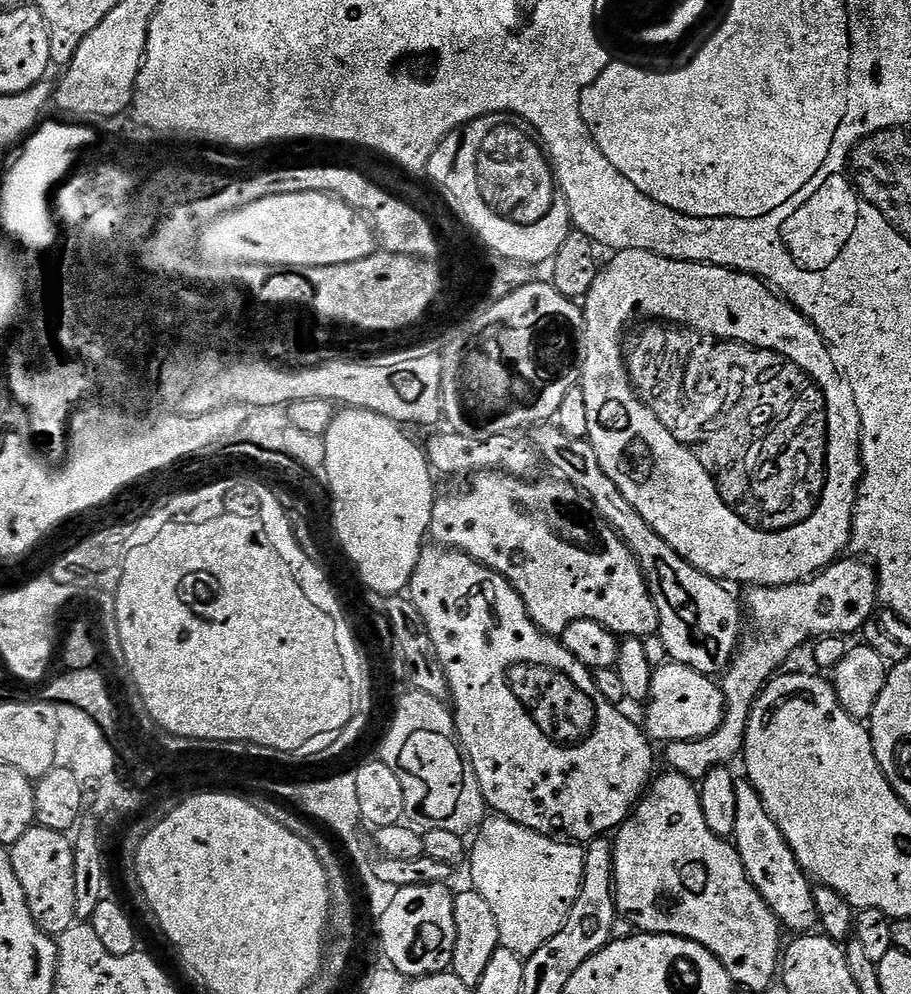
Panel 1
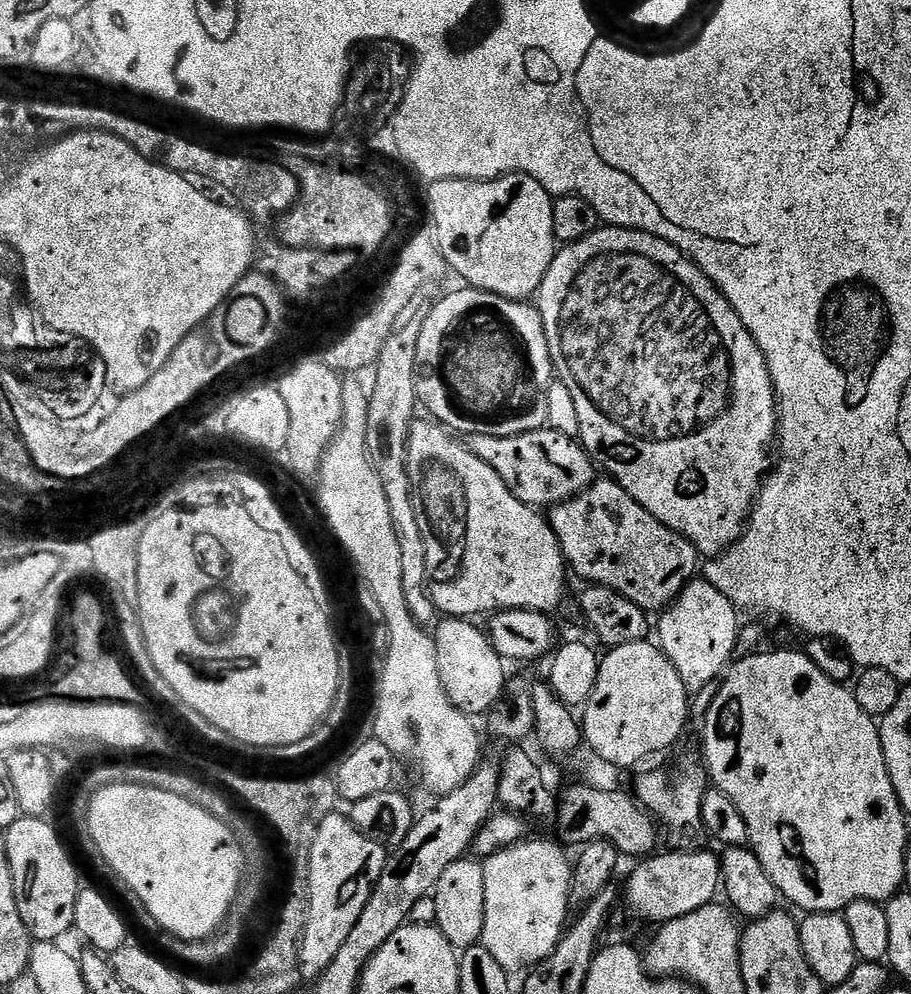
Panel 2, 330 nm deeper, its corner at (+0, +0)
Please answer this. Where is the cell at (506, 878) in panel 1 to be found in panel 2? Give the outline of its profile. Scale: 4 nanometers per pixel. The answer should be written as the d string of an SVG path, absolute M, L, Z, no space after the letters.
M525 838L483 861L486 878L486 922L480 944L509 974L529 970L556 950L569 923L572 865L559 843Z

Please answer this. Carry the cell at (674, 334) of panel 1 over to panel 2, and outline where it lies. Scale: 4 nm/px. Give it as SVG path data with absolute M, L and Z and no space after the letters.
M601 226L597 228L594 234L590 234L586 238L582 238L573 244L563 245L557 251L556 257L550 262L550 270L546 270L544 281L538 293L538 307L540 309L540 317L542 318L542 326L546 330L546 346L550 346L550 358L552 359L552 371L555 379L561 380L566 386L566 390L570 390L570 398L574 398L574 410L578 410L578 426L580 427L579 441L584 445L585 452L592 457L597 465L600 464L605 468L607 475L615 480L617 484L623 486L626 494L630 494L630 498L634 498L634 502L641 504L646 510L650 510L650 514L654 514L654 518L658 518L658 522L662 522L670 530L674 530L678 534L682 534L688 541L696 547L697 553L704 558L715 558L720 553L725 552L736 539L739 538L741 532L744 531L750 520L752 505L760 492L760 485L770 468L770 456L768 460L768 451L773 451L774 441L777 439L776 434L776 391L772 389L772 379L768 373L768 367L764 361L756 339L750 334L744 326L742 320L738 318L738 314L734 314L734 306L730 306L730 302L726 302L726 298L721 292L713 286L710 278L706 278L706 274L702 274L702 270L697 264L692 263L688 257L683 256L674 246L670 246L670 242L666 242L657 236L651 236L645 232L639 232L633 228L614 228L611 226Z

